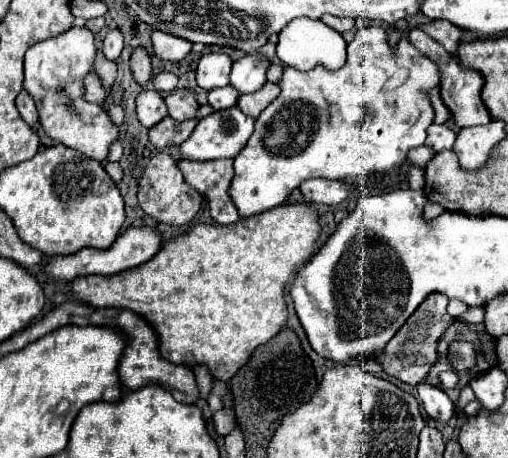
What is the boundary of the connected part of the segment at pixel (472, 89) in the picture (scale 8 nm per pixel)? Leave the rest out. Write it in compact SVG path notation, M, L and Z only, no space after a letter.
M415 27L409 31L409 41L417 47L417 51L425 57L429 57L431 61L435 61L439 65L439 71L441 71L441 99L443 103L449 107L451 115L453 115L453 121L455 125L459 127L475 127L475 125L487 125L491 121L491 115L487 111L487 107L483 105L483 99L481 99L481 89L483 89L483 75L475 69L467 69L459 63L457 57L453 57L451 53L443 51L443 47L439 47L439 43L435 43L435 39L431 39L423 29Z

